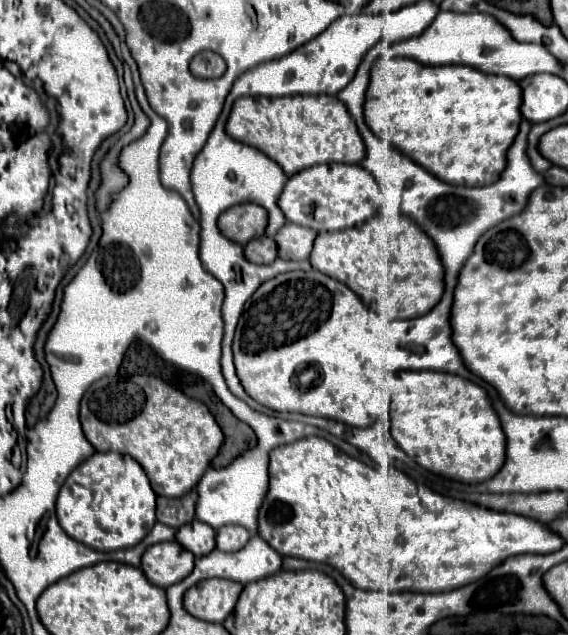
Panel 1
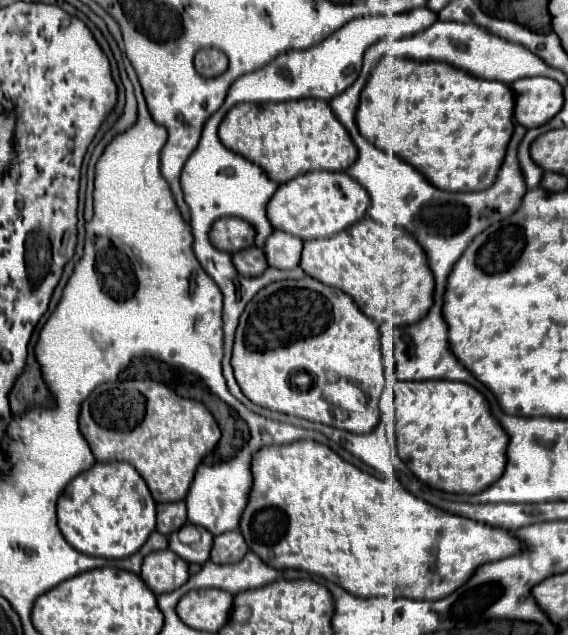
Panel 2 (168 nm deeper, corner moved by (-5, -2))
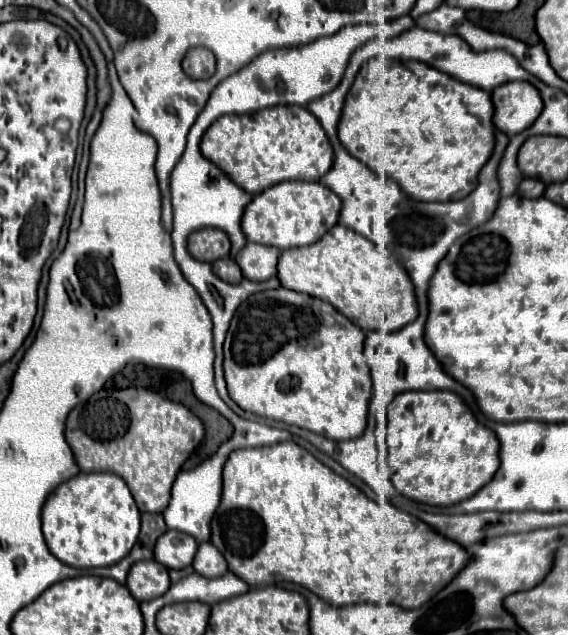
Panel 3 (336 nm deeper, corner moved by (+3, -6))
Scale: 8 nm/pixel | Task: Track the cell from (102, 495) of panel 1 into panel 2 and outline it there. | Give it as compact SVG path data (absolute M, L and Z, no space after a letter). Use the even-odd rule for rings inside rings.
M124 461L96 463L70 481L58 499L58 527L80 553L122 559L134 555L156 529L156 501L136 467Z

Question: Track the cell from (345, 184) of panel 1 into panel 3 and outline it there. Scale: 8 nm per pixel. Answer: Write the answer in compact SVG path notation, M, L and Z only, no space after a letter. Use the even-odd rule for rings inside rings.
M284 181L254 195L244 209L240 227L250 243L272 245L278 249L302 247L320 239L328 229L338 223L340 199L322 183L308 181Z

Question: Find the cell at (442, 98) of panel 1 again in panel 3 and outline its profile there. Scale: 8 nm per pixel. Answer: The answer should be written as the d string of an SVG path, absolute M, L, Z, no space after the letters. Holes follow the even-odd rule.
M374 57L362 65L348 91L340 115L338 139L352 157L374 169L376 175L396 179L400 189L414 201L458 201L476 189L478 171L492 155L492 99L490 93L456 81L420 61Z

